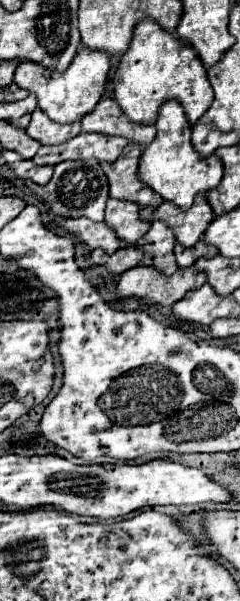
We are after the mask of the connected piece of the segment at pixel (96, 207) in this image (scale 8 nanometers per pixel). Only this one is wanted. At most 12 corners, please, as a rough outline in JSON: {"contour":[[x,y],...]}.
{"contour":[[64,161],[48,185],[26,181],[54,215],[104,219],[98,161]]}

